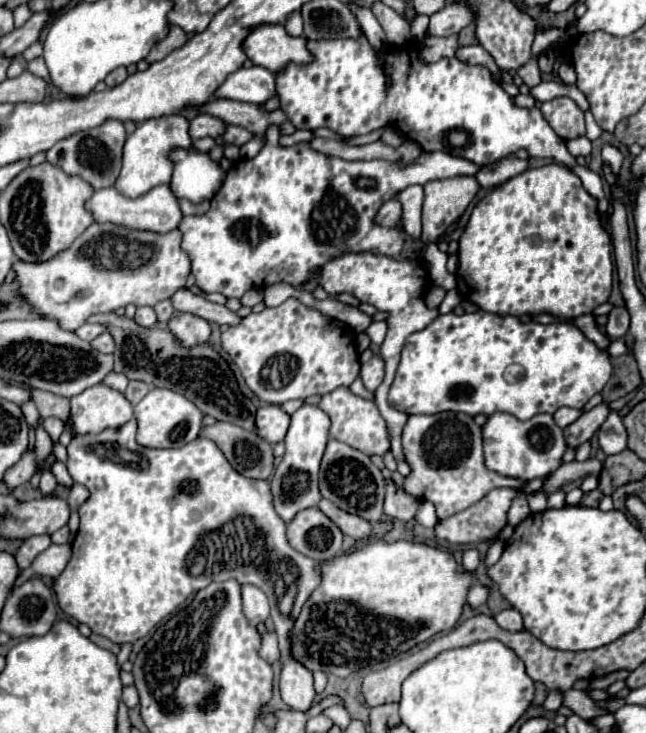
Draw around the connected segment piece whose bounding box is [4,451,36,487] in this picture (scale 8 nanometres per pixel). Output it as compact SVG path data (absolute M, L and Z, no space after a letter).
M26 451L22 455L22 461L18 461L18 465L14 465L14 469L8 469L4 481L8 483L8 487L18 487L26 481L30 481L30 477L36 471L36 459L34 459L34 451Z

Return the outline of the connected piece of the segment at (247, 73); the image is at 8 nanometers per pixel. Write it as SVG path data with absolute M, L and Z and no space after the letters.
M240 67L226 77L216 95L222 99L264 105L276 97L276 75L262 67Z

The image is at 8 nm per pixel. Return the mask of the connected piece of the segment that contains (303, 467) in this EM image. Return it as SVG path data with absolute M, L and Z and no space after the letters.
M304 403L292 415L290 429L284 439L286 453L284 453L280 465L276 467L274 479L270 481L272 503L284 523L290 523L298 511L304 511L308 507L316 507L318 501L322 499L322 495L318 491L318 467L320 467L320 459L322 459L322 453L328 443L328 429L330 429L330 419L316 405Z

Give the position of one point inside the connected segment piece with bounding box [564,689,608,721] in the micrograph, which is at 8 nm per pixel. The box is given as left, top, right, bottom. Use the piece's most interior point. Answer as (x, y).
(578, 701)

